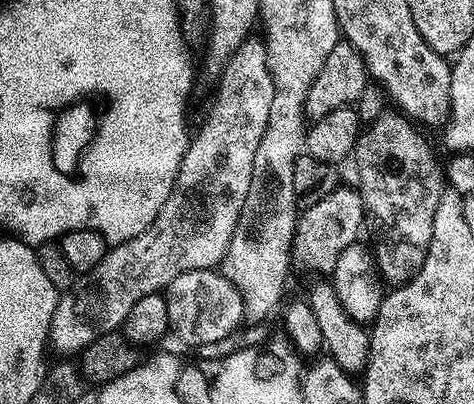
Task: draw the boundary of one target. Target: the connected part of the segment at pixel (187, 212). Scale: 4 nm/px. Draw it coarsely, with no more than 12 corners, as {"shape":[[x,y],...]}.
{"shape":[[265,45],[217,77],[174,188],[59,295],[73,357],[226,255],[274,97]]}

